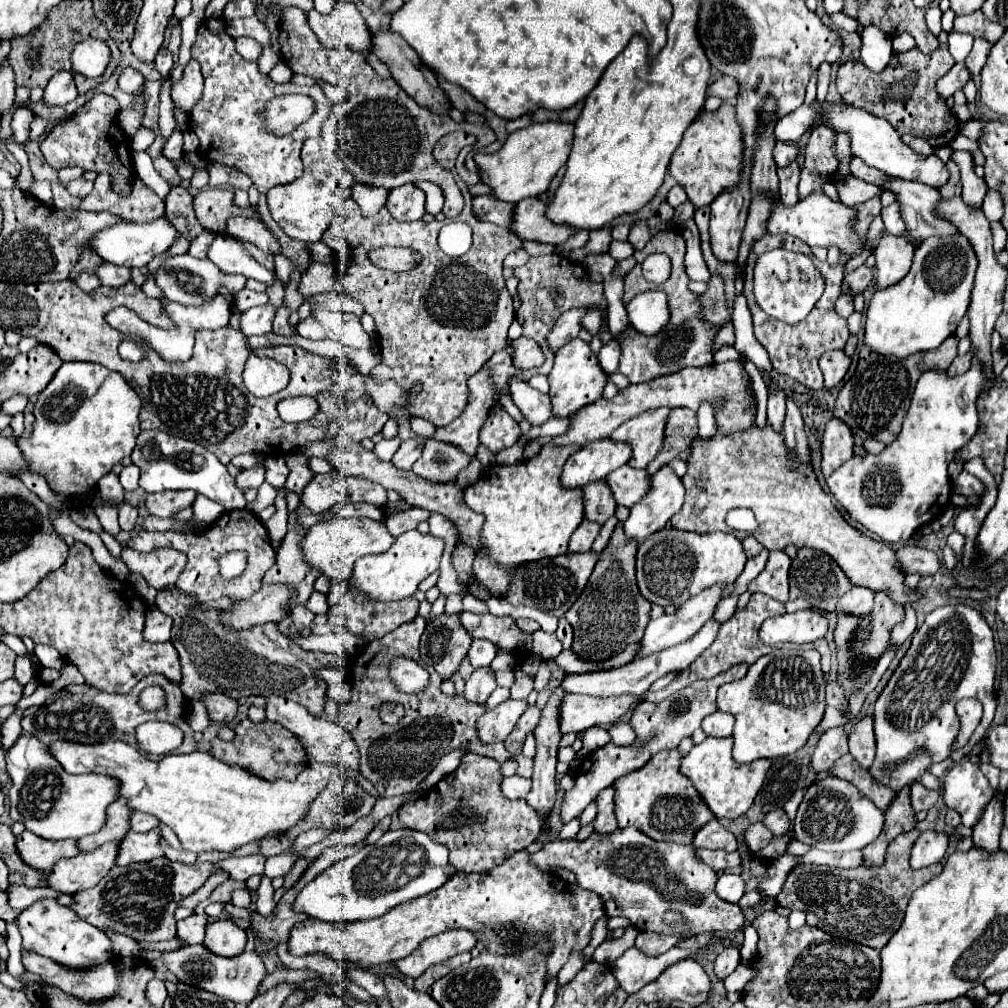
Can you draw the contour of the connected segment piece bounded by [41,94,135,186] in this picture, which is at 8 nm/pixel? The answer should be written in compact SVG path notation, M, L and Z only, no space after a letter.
M95 94L85 106L79 108L71 120L57 124L53 132L41 142L41 152L47 164L55 170L65 166L79 166L83 170L125 170L129 172L129 186L135 180L135 170L131 162L129 138L119 128L117 122L111 120L119 112L119 104L109 94Z

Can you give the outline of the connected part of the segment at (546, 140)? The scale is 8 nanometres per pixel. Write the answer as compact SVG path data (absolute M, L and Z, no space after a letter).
M543 122L531 124L509 134L503 148L495 154L475 154L475 164L483 184L491 188L491 194L503 202L519 202L523 198L541 196L555 172L565 166L573 140L573 124L563 122Z

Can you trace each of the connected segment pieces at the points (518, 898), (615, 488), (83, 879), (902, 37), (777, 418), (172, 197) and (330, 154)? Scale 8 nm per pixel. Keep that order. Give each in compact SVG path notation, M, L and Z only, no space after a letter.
M521 850L503 864L487 870L487 872L457 872L445 886L437 888L427 896L419 896L411 902L403 902L383 916L365 922L335 922L323 924L317 920L303 920L291 928L289 934L289 952L293 956L307 956L307 954L325 954L337 962L349 962L357 968L369 970L373 966L381 966L387 962L401 960L409 956L425 938L435 934L453 930L453 928L469 928L479 942L485 944L489 952L517 952L525 950L531 944L537 944L539 950L547 952L547 978L557 976L557 972L567 962L573 950L583 950L591 942L591 930L599 918L603 918L603 902L593 892L587 892L579 886L571 886L553 874L543 874L535 866L529 864L529 852Z
M623 466L623 468L617 468L615 472L611 472L605 480L607 480L607 486L609 486L615 502L619 506L631 508L637 500L641 500L647 494L651 476L647 476L645 470Z
M107 842L93 852L59 860L59 864L55 864L49 872L43 874L43 880L49 888L61 894L73 894L79 890L93 888L97 880L101 880L115 866L117 850L119 842Z
M899 34L899 36L895 36L893 40L895 40L895 42L893 42L893 50L895 50L895 52L907 52L907 50L911 50L911 48L917 46L917 44L915 44L915 38L913 38L911 34Z
M771 380L771 384L775 392L769 396L769 402L767 402L767 422L775 432L781 432L783 420L785 420L785 392L779 388L777 382Z
M173 186L165 196L165 204L167 204L167 220L181 236L195 240L203 232L203 226L197 222L193 212L193 196L185 188Z
M328 118L323 120L323 124L321 124L321 132L319 132L319 136L309 136L309 140L303 144L303 150L301 150L301 160L303 160L303 166L305 166L305 172L303 172L303 176L301 178L297 178L295 182L291 182L291 184L285 184L285 186L275 186L275 188L271 188L269 192L267 192L267 206L269 206L269 212L271 212L271 216L273 216L273 220L279 224L279 228L287 234L287 236L291 236L291 238L295 238L295 240L301 240L301 242L319 242L321 240L321 236L323 236L323 232L329 228L329 222L331 222L331 218L333 218L333 214L335 214L335 206L339 206L339 204L343 204L343 200L347 200L349 196L351 196L351 184L355 182L355 178L353 178L353 174L351 172L347 172L345 166L337 156L337 142L331 142L331 136L327 136L325 132L325 124L333 124L327 121Z

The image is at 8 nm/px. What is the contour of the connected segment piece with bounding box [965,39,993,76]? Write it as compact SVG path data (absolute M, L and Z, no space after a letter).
M975 40L972 50L969 52L967 60L965 60L965 64L967 64L967 68L969 68L969 72L971 72L973 76L977 76L977 74L981 72L981 68L983 68L983 64L985 64L985 60L987 60L989 50L991 50L992 46L993 44L987 42L987 40Z

